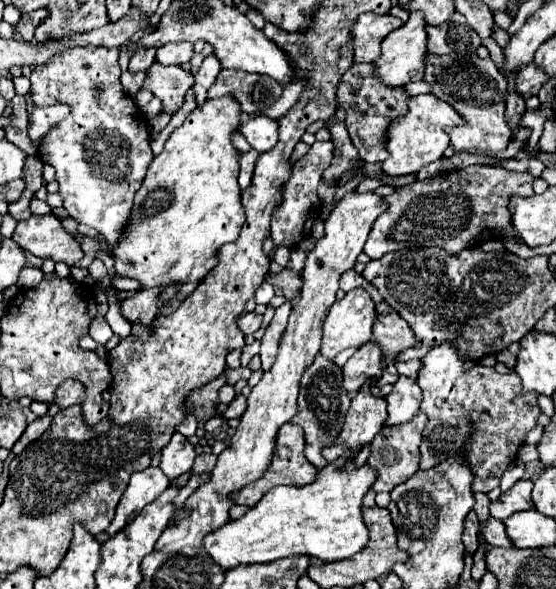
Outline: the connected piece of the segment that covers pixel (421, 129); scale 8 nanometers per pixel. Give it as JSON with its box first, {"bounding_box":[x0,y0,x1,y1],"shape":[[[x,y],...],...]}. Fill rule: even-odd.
{"bounding_box":[382,93,466,177],"shape":[[[426,93],[426,95],[416,95],[410,99],[408,103],[408,115],[404,115],[402,119],[394,121],[390,125],[390,133],[388,133],[388,151],[390,151],[390,159],[386,159],[382,163],[384,173],[390,177],[400,177],[400,175],[412,175],[416,171],[420,171],[424,165],[442,159],[444,151],[450,147],[450,139],[444,131],[446,125],[464,125],[466,119],[460,117],[460,113],[448,105],[446,101],[442,101],[440,97]]]}

